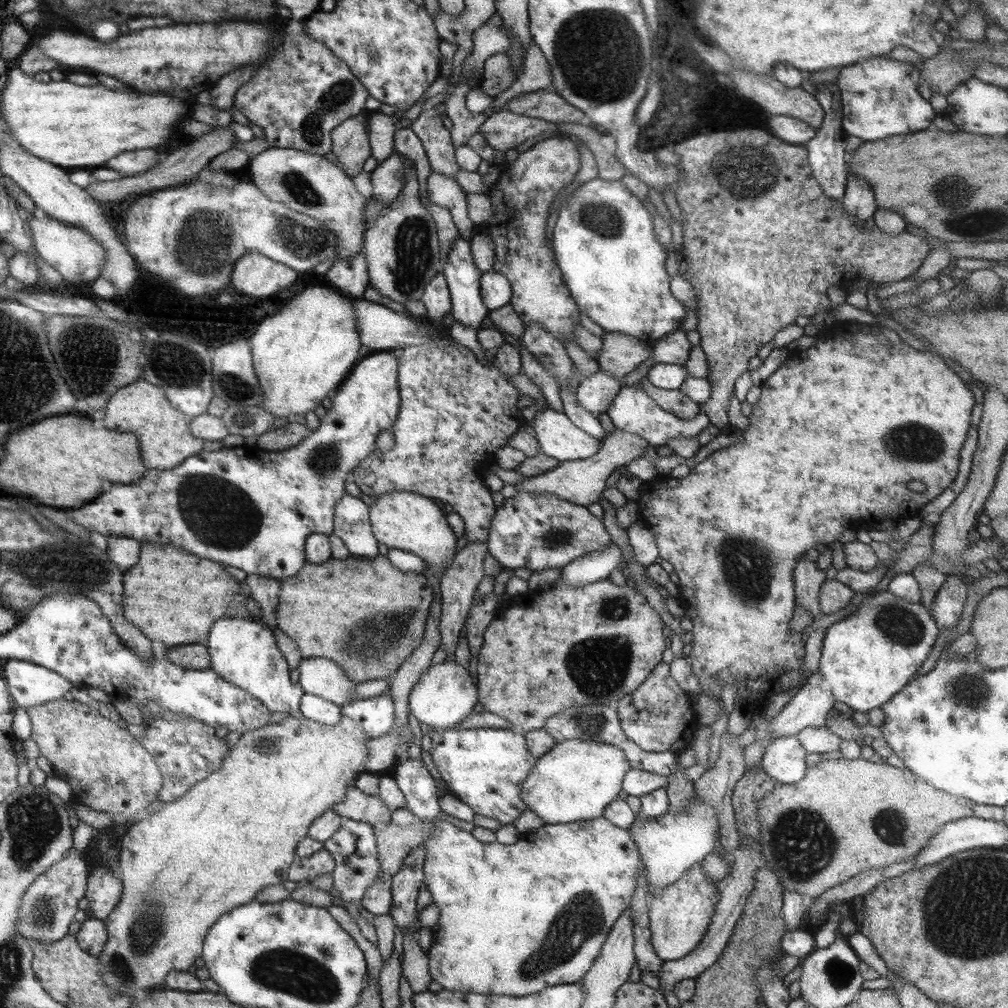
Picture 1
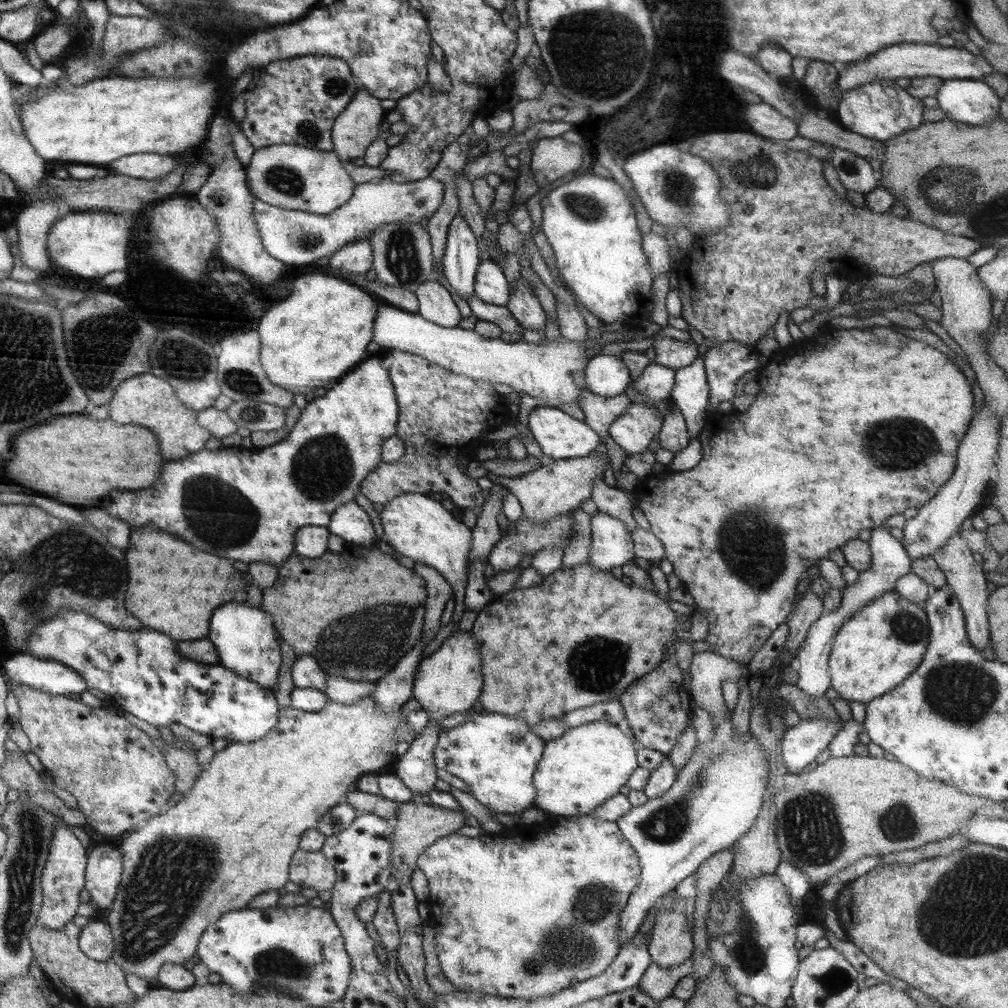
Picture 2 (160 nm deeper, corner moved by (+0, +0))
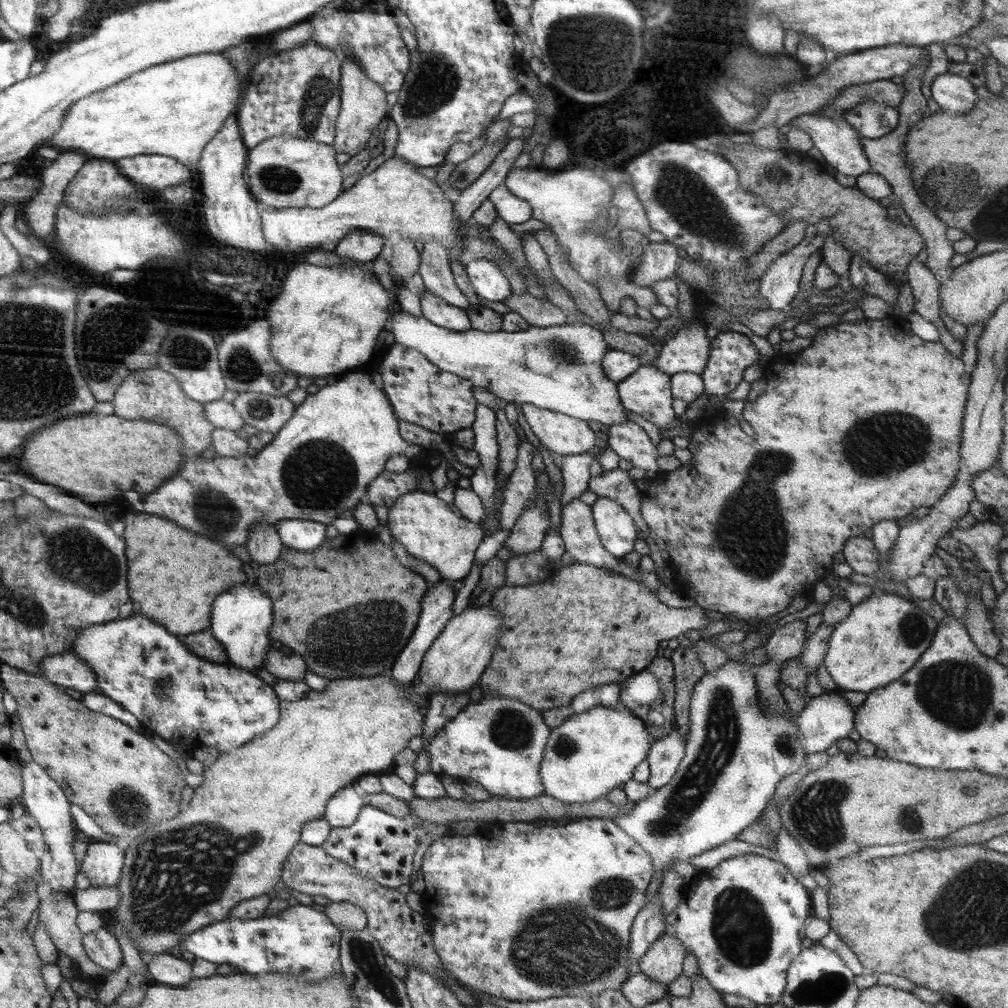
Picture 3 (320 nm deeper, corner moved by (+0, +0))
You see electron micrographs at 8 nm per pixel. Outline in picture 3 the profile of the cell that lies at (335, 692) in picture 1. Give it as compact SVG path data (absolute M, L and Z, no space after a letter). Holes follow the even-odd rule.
M275 641L275 647L266 654L263 668L277 679L302 681L304 673L308 671L305 659L300 655L284 656Z

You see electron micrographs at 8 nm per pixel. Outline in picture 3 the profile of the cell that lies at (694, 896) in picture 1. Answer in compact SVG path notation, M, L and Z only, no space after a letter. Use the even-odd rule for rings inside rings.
M662 933L639 960L638 971L660 984L670 984L682 975L686 947L672 935Z

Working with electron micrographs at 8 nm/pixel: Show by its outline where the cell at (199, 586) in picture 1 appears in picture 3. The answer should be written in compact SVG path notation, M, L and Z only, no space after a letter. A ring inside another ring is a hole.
M134 514L134 518L126 520L126 558L130 558L130 594L134 594L134 602L142 606L142 614L154 618L154 622L162 622L175 635L194 634L206 630L210 626L210 610L212 600L232 590L234 585L246 583L242 570L242 561L234 556L222 542L204 538L196 532L190 532L166 518L156 514Z

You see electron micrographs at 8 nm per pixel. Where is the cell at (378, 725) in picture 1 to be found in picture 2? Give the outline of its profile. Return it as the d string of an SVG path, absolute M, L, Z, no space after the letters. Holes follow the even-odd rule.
M418 641L397 663L375 683L372 698L384 712L402 708L413 697L413 682L421 661L426 643Z

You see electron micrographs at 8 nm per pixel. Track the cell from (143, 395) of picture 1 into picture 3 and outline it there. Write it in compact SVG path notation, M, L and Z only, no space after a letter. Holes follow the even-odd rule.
M160 367L140 369L131 373L121 383L121 387L117 390L111 403L116 416L122 416L126 420L144 418L173 428L181 435L186 457L196 458L210 447L213 430L216 427L205 414L205 405L190 398L181 387L180 380Z

